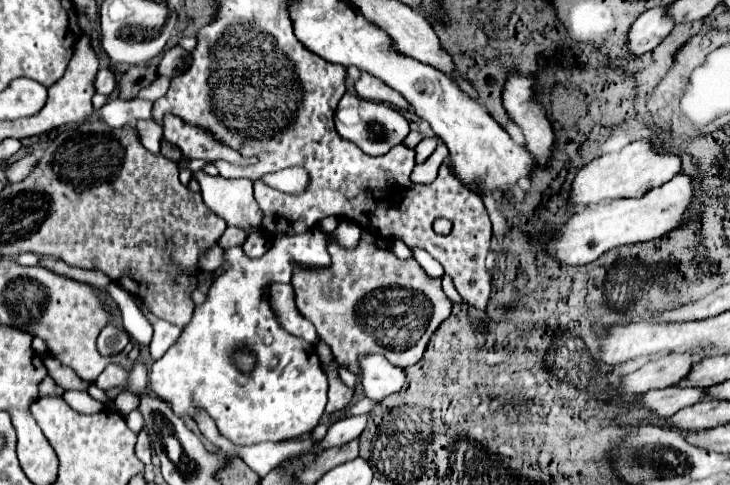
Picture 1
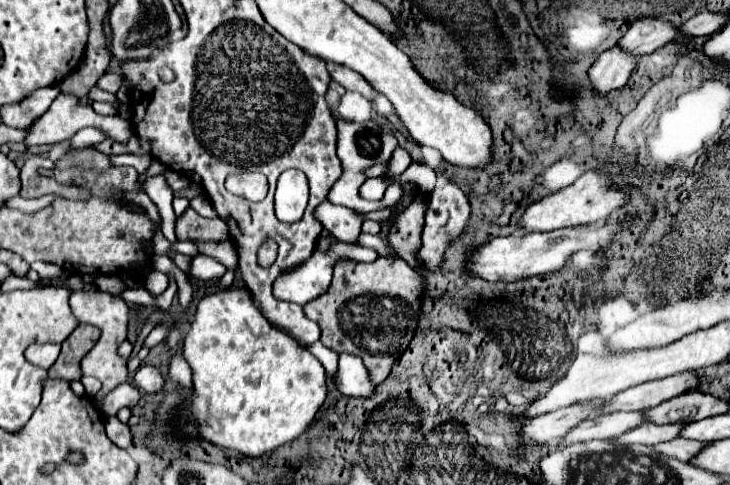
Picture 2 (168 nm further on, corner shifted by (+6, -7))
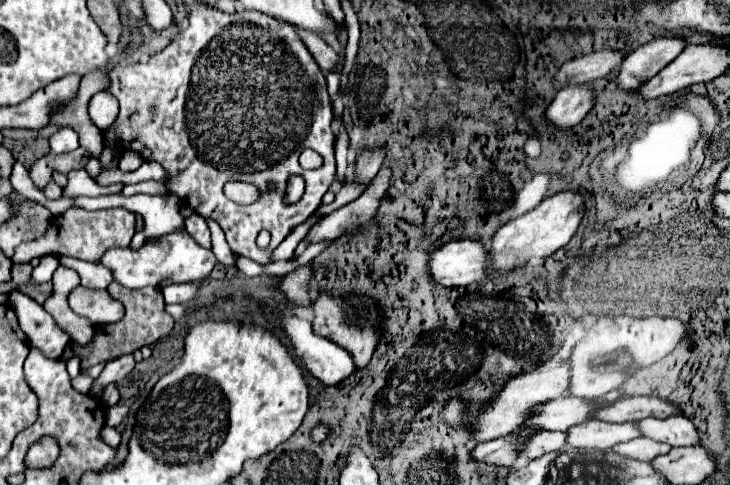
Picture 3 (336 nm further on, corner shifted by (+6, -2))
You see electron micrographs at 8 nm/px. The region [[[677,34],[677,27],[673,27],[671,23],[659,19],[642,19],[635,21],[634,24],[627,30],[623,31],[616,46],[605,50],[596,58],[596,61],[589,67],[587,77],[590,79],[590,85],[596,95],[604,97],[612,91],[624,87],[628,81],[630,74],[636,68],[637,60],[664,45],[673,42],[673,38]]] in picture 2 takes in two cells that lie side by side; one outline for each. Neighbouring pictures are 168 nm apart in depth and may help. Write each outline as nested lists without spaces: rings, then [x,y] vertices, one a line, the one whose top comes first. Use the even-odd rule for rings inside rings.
[[[642,19],[635,21],[627,30],[623,31],[616,46],[633,54],[634,58],[641,58],[664,45],[673,42],[677,34],[677,27],[659,19]]]
[[[618,46],[605,50],[587,71],[594,93],[604,97],[624,87],[636,65],[637,59],[633,54],[627,53]]]

